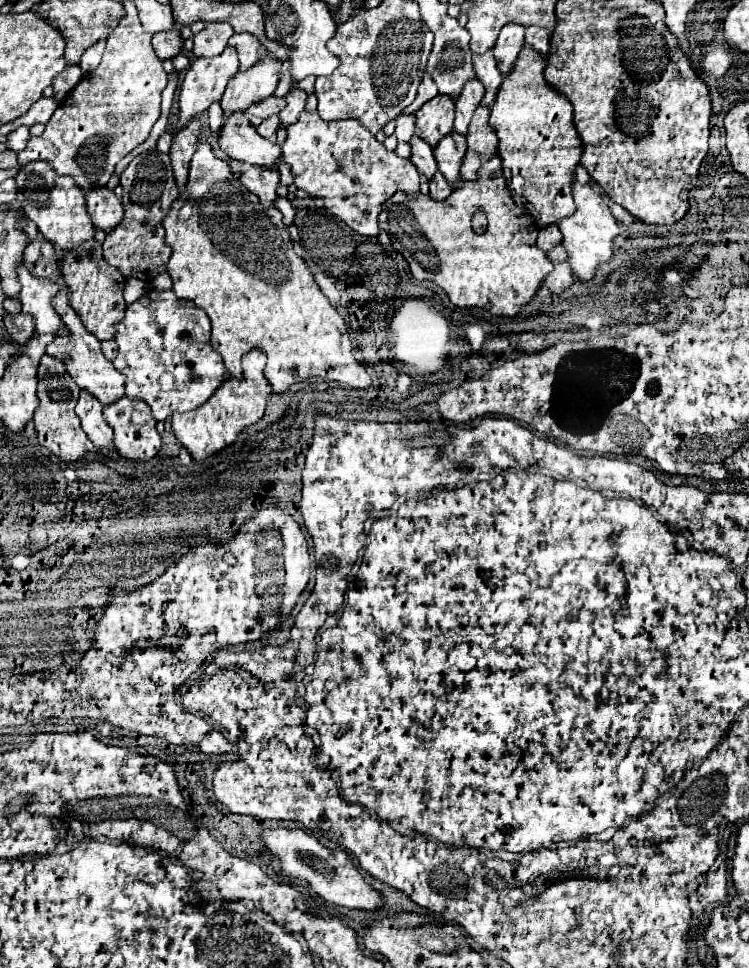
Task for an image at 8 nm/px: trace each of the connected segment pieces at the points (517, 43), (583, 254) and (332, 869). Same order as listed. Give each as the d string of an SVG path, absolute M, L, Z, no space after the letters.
M504 26L504 30L500 30L500 36L498 36L498 42L494 46L494 56L496 56L496 62L498 62L498 68L500 72L506 76L512 72L514 68L514 62L520 54L520 50L524 48L524 28L522 26Z
M574 182L572 188L574 202L578 206L576 214L570 218L564 218L558 228L564 236L562 246L568 250L568 262L580 282L590 282L602 262L608 262L612 258L612 240L620 234L620 226L610 214L606 198L594 188L594 186L582 186L580 182Z
M276 828L264 832L264 842L270 854L280 858L282 870L288 878L300 878L306 880L324 900L344 906L344 908L360 908L368 912L376 912L384 908L382 894L376 892L356 870L352 858L342 850L330 850L322 846L314 836L306 834L304 830L288 830L288 828Z

